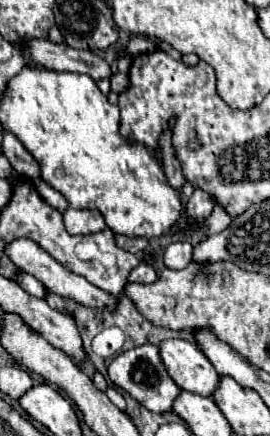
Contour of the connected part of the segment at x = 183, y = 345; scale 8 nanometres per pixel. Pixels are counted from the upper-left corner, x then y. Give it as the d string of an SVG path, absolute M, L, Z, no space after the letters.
M171 338L161 340L157 346L165 370L181 390L211 396L215 384L219 384L219 374L195 344L181 338Z

